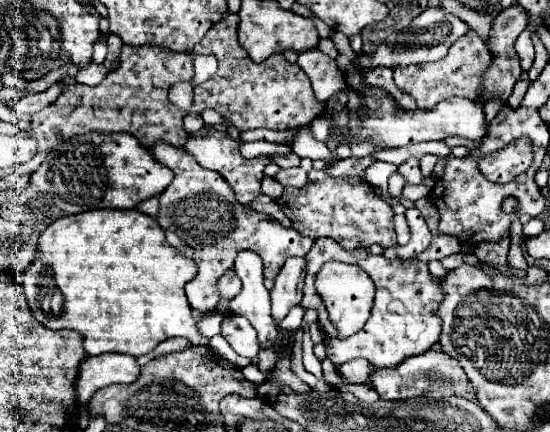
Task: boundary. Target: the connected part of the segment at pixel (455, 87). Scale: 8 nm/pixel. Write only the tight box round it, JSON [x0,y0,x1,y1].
[394,40,492,108]

